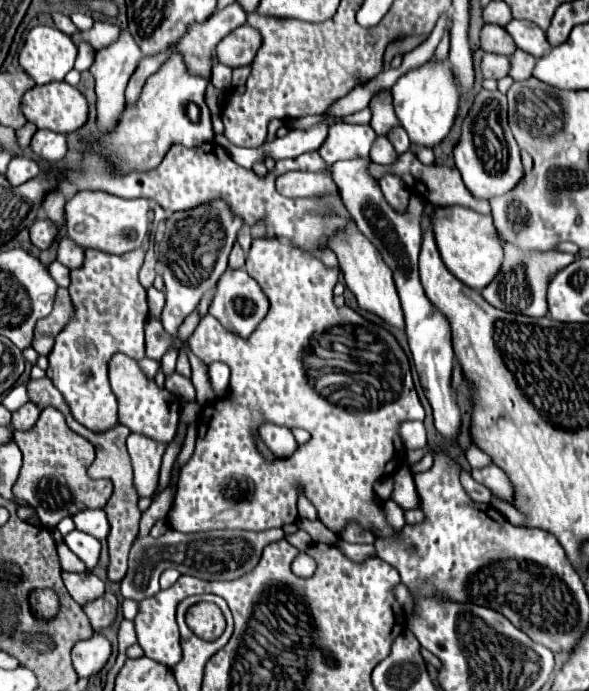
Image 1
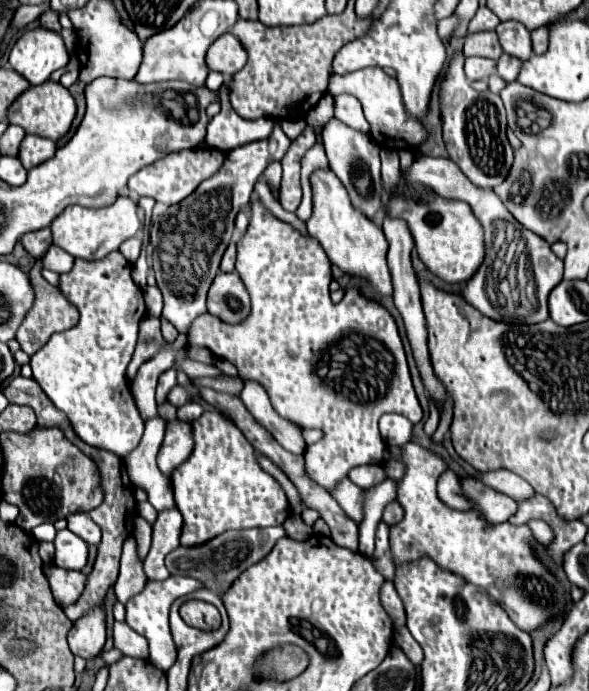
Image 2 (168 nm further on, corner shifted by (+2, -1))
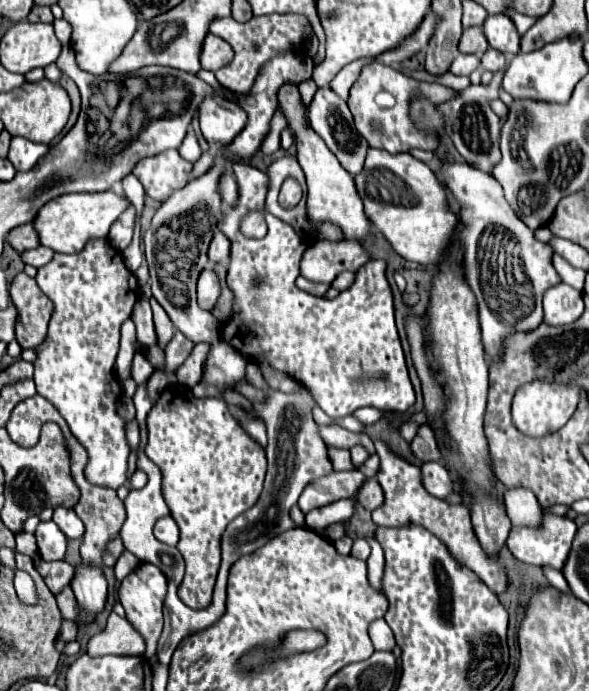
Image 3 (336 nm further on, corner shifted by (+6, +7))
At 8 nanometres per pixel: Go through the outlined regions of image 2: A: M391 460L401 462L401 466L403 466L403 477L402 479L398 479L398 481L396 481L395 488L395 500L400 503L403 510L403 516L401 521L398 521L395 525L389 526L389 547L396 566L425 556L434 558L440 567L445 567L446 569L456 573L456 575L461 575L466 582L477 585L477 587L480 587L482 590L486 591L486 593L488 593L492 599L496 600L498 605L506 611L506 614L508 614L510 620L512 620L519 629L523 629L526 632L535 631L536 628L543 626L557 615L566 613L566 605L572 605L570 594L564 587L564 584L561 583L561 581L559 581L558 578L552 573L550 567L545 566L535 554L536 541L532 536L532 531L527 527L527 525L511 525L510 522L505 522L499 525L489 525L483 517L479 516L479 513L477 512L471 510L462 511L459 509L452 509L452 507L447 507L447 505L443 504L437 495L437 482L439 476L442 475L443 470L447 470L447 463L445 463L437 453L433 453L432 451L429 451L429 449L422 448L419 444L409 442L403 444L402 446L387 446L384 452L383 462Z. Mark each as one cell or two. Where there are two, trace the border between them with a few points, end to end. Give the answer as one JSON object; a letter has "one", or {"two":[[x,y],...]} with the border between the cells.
{"A":"one"}

